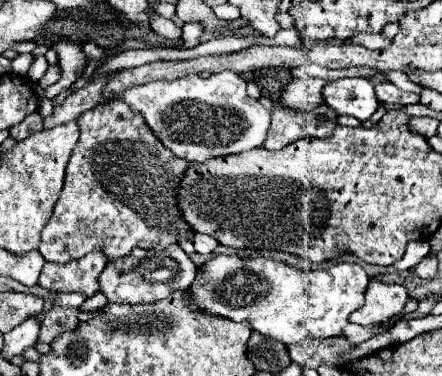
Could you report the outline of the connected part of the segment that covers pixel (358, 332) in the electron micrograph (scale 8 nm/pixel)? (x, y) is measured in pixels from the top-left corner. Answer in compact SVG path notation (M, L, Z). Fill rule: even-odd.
M348 323L348 327L342 331L342 337L344 337L348 343L358 345L358 343L362 343L362 341L366 341L366 339L370 339L370 337L374 337L374 335L378 335L378 333L384 333L384 331L386 331L386 323L384 323L384 325L380 325L380 329L376 329L376 331L358 329L358 325Z

